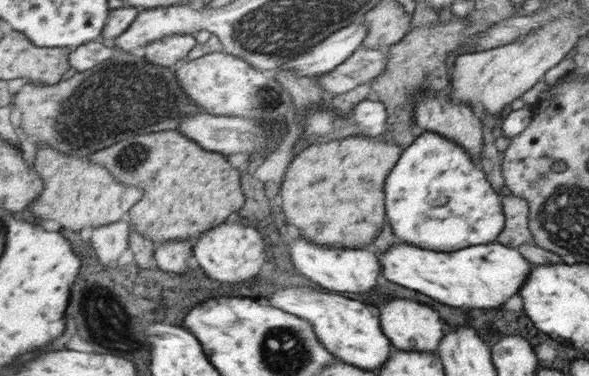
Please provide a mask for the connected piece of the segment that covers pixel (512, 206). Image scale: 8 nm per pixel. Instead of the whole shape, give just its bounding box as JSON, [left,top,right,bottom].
[496,195,531,248]

